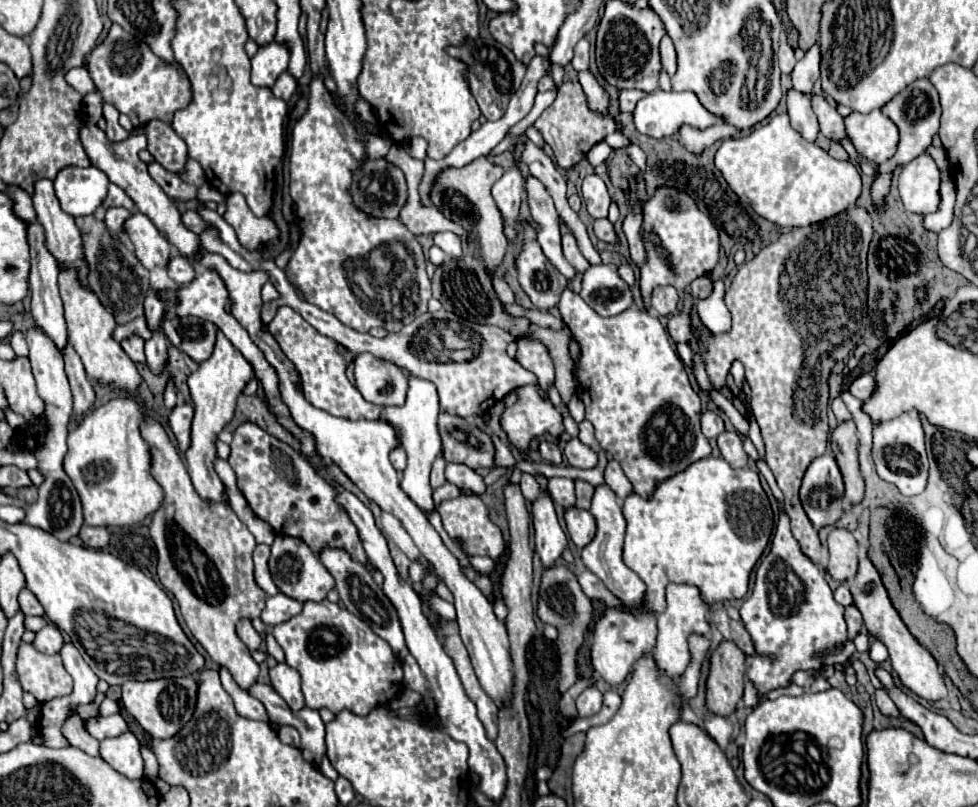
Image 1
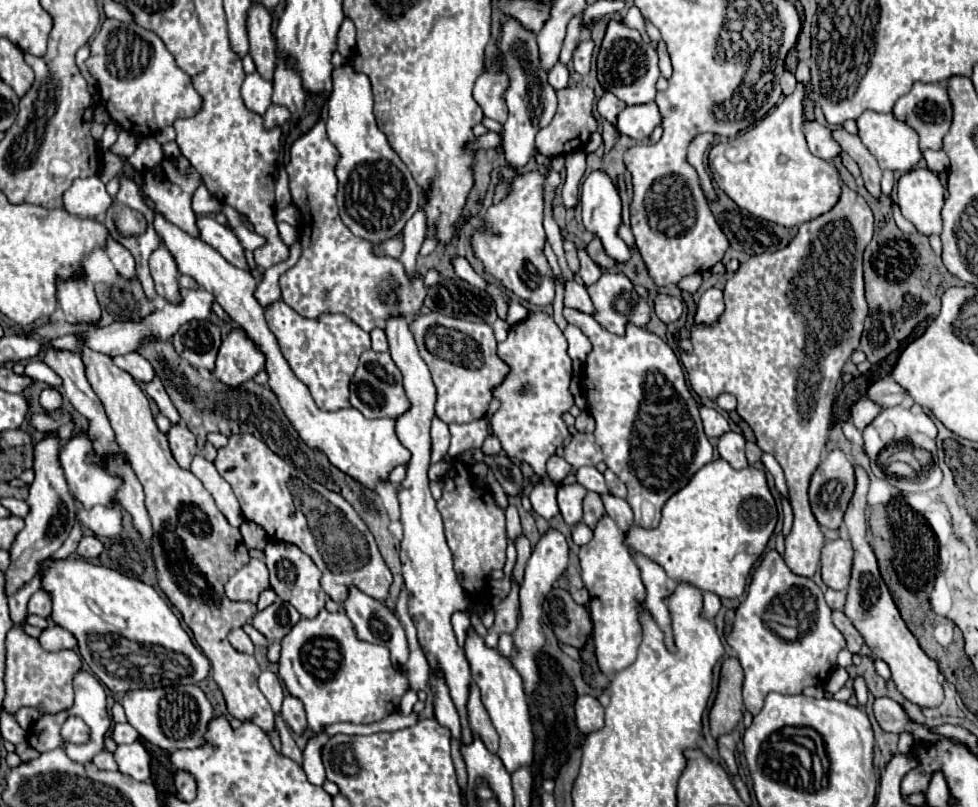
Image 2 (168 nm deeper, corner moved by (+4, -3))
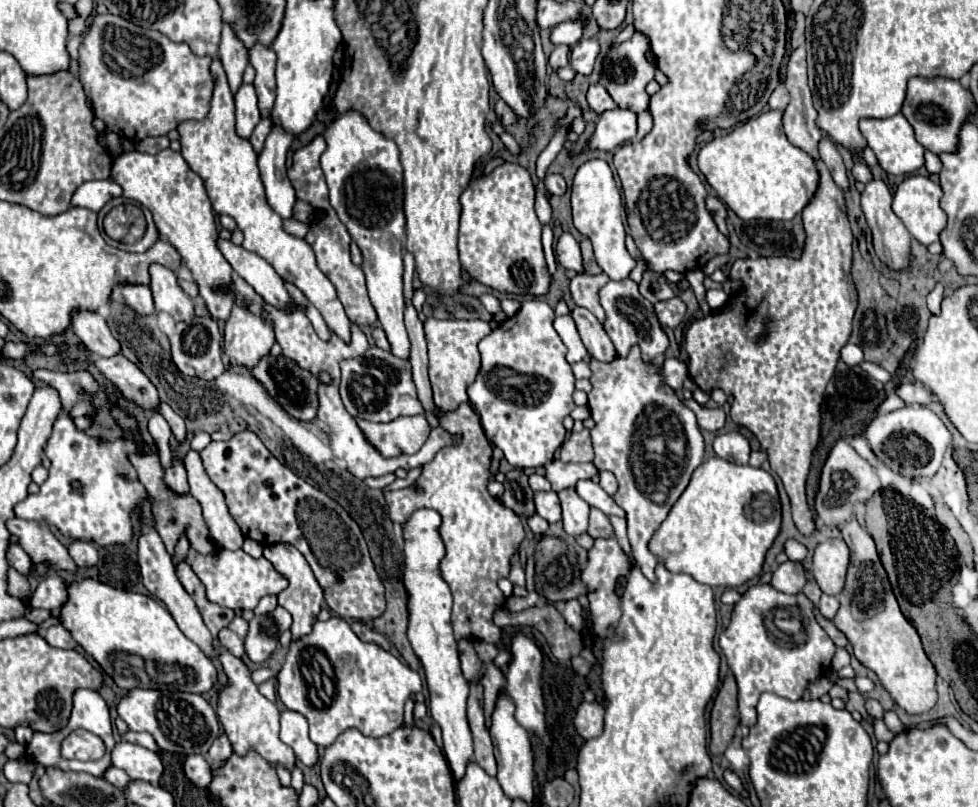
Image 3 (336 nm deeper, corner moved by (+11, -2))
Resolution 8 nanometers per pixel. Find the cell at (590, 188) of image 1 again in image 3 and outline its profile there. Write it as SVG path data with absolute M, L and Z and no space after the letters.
M590 160L582 164L576 172L574 184L572 184L572 214L574 214L574 226L592 240L594 256L598 266L612 278L612 280L624 280L630 270L636 266L636 260L628 254L624 238L626 230L622 224L622 198L616 188L614 176L606 160Z

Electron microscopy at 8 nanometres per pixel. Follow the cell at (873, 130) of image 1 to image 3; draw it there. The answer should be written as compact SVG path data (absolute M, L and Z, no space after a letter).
M896 114L892 118L884 118L884 120L866 118L866 120L860 122L860 132L866 138L868 146L872 148L872 152L876 154L880 166L888 174L894 174L894 176L914 174L914 172L918 172L924 166L924 146L920 142L916 142L914 128L904 118L904 114Z

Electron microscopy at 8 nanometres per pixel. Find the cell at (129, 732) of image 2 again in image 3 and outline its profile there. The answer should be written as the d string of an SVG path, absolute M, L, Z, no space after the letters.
M128 732L128 734L124 734L124 740L132 742L132 744L138 744L138 746L144 746L144 748L148 748L154 754L162 752L160 746L154 742L154 738L150 734L146 734L146 732Z

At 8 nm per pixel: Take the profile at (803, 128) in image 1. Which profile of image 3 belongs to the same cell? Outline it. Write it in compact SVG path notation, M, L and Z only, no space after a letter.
M822 140L822 142L820 142L820 156L822 156L824 164L828 166L834 182L836 182L844 192L848 192L850 182L848 182L846 166L844 166L844 162L842 162L842 156L840 156L838 148L836 148L830 140Z

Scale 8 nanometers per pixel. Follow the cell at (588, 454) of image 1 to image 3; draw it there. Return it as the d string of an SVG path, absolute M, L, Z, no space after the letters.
M580 480L580 482L576 484L576 492L578 492L578 496L580 496L582 500L586 500L590 506L602 510L606 516L622 516L622 518L626 516L624 510L612 500L612 496L608 496L608 494L600 488L600 484L596 484L596 482L592 482L592 480Z

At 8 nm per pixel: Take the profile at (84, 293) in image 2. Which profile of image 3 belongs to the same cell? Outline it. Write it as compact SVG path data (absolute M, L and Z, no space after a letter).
M76 310L72 314L72 330L92 354L106 358L120 354L120 342L112 336L106 320L100 314Z

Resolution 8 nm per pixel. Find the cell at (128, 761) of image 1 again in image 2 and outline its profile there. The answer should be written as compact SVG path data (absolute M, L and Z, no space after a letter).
M135 741L131 745L119 745L117 751L113 753L115 763L119 765L119 771L137 779L137 781L147 781L151 771L149 771L149 755L145 747Z

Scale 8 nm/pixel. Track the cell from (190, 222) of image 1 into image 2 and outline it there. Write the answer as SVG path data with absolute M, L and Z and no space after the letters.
M209 215L197 217L197 229L199 229L199 239L209 243L213 249L217 249L231 265L247 269L243 247L231 229L217 223Z

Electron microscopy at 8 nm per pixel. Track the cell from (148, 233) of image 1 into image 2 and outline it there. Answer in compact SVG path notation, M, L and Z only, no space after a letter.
M165 245L153 251L153 255L149 257L149 269L155 281L157 293L171 303L179 303L179 283L177 283L179 271L173 255L167 251Z

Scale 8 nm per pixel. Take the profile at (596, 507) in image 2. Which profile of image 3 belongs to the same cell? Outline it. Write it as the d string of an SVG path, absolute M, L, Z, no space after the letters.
M596 508L590 510L588 534L590 534L592 538L614 538L614 528L612 528L608 516L602 514L602 512L596 510Z

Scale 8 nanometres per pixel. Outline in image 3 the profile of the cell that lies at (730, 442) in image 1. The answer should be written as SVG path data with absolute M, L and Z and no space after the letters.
M726 432L716 436L714 440L716 456L734 462L734 464L748 464L750 458L750 444L740 432Z

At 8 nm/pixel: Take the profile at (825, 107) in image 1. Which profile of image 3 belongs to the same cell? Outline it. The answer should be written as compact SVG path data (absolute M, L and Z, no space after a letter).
M872 180L866 184L866 190L862 192L862 210L866 216L866 222L872 230L872 246L876 256L880 258L882 264L886 264L890 270L894 272L902 272L902 270L910 270L910 242L912 236L906 230L904 222L892 212L892 194L888 190L888 186L880 180Z

